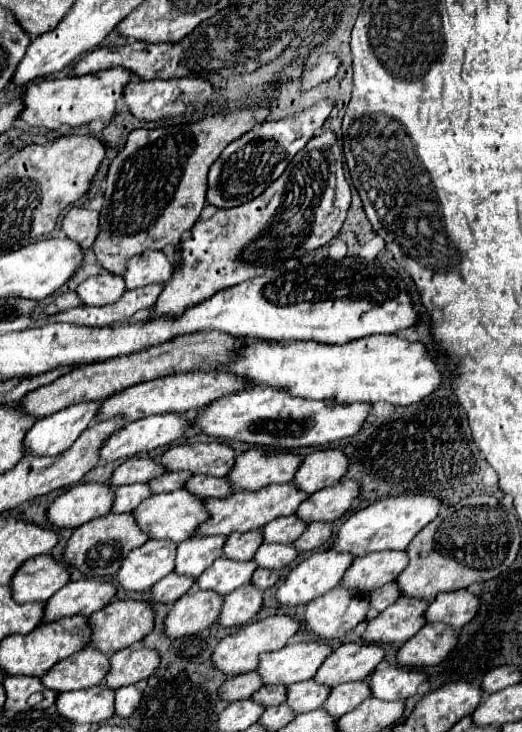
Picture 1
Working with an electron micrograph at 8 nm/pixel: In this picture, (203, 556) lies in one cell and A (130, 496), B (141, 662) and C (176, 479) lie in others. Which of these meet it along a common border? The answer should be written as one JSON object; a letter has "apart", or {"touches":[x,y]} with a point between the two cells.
{"A":"apart","B":"apart","C":"apart"}

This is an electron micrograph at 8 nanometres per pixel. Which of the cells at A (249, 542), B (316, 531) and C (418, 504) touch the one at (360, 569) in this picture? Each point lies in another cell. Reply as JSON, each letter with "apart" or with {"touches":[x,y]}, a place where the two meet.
{"A":"apart","B":"apart","C":{"touches":[380,551]}}

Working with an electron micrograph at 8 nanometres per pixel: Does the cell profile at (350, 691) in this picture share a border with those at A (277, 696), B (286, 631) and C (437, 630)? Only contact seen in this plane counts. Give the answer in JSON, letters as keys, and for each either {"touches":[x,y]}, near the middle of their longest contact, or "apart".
{"A":"apart","B":"apart","C":"apart"}

